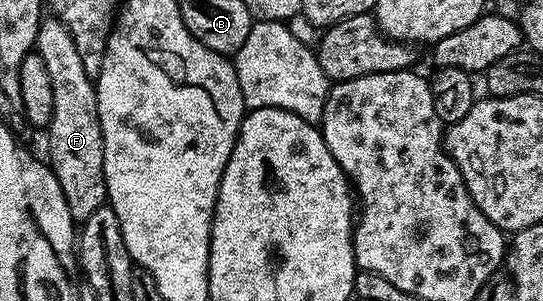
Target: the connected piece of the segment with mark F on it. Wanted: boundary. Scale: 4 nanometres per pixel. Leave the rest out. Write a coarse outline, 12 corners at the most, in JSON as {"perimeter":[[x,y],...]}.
{"perimeter":[[42,17],[55,112],[47,162],[71,216],[107,202],[97,87],[71,32]]}

